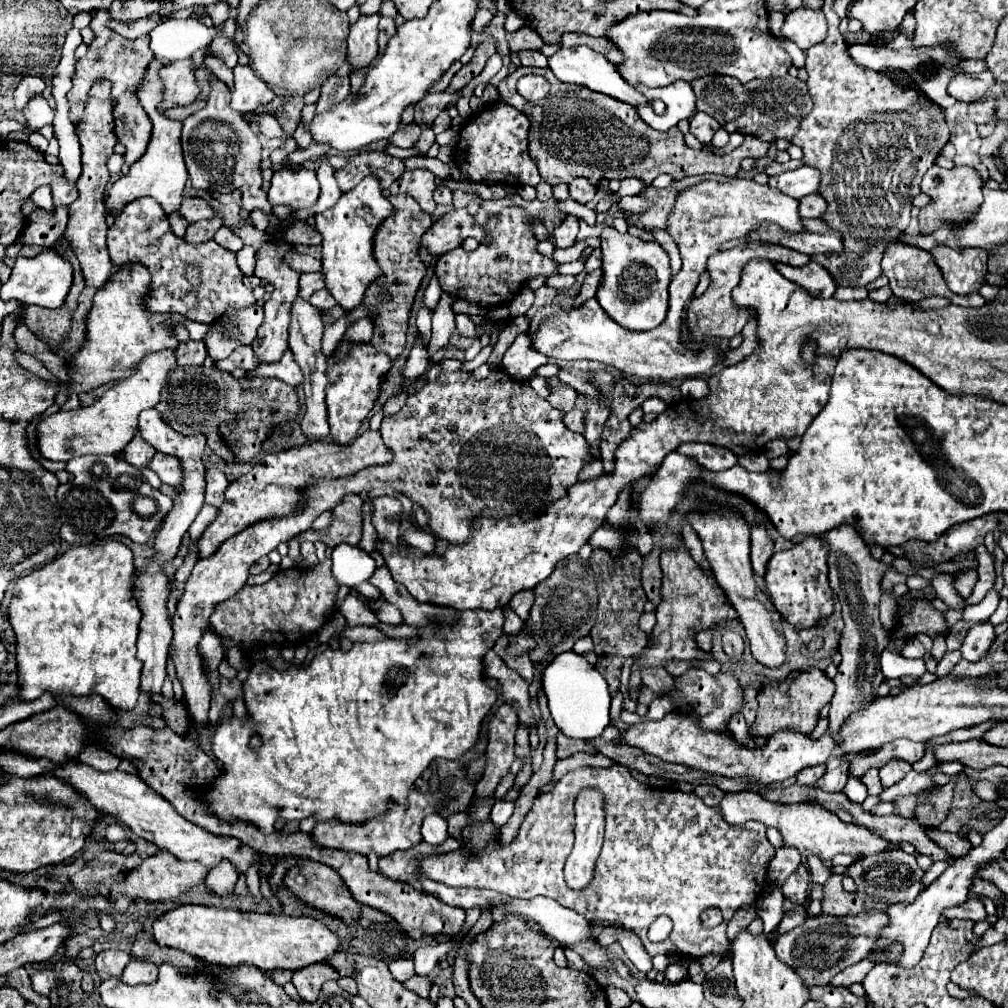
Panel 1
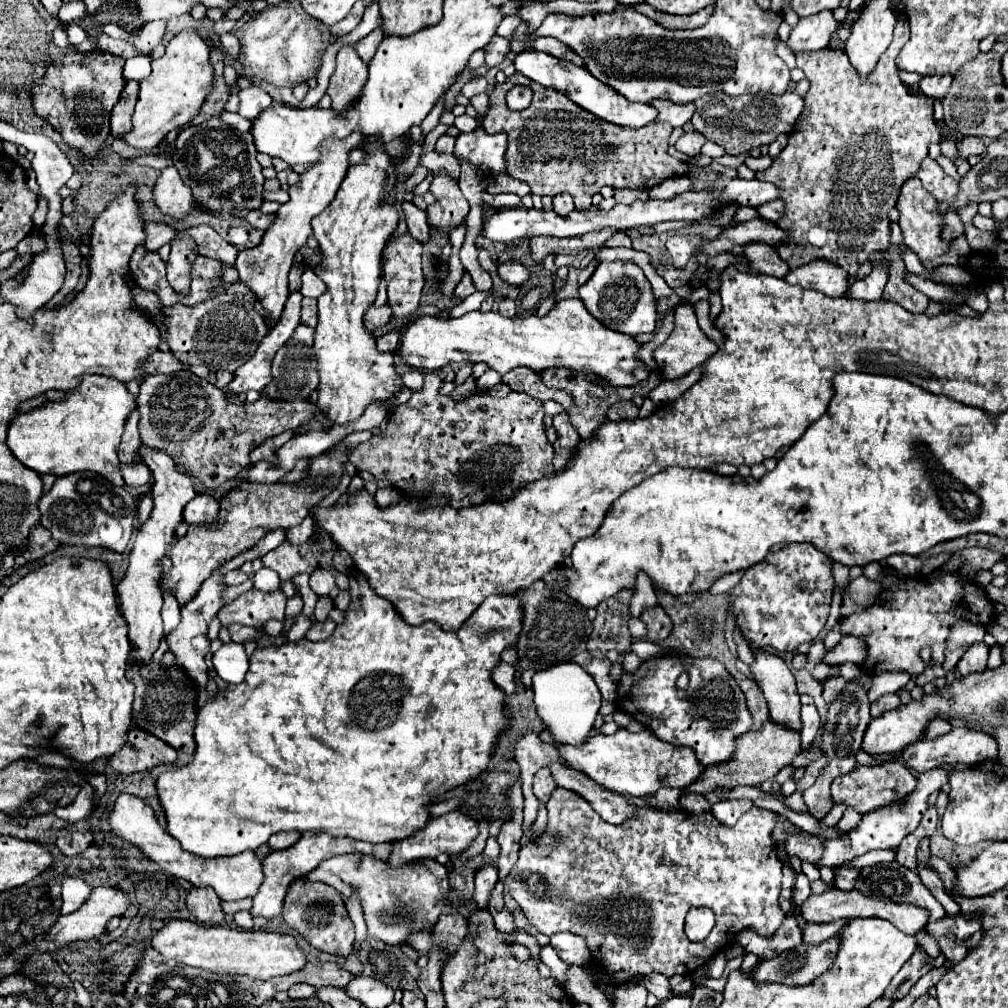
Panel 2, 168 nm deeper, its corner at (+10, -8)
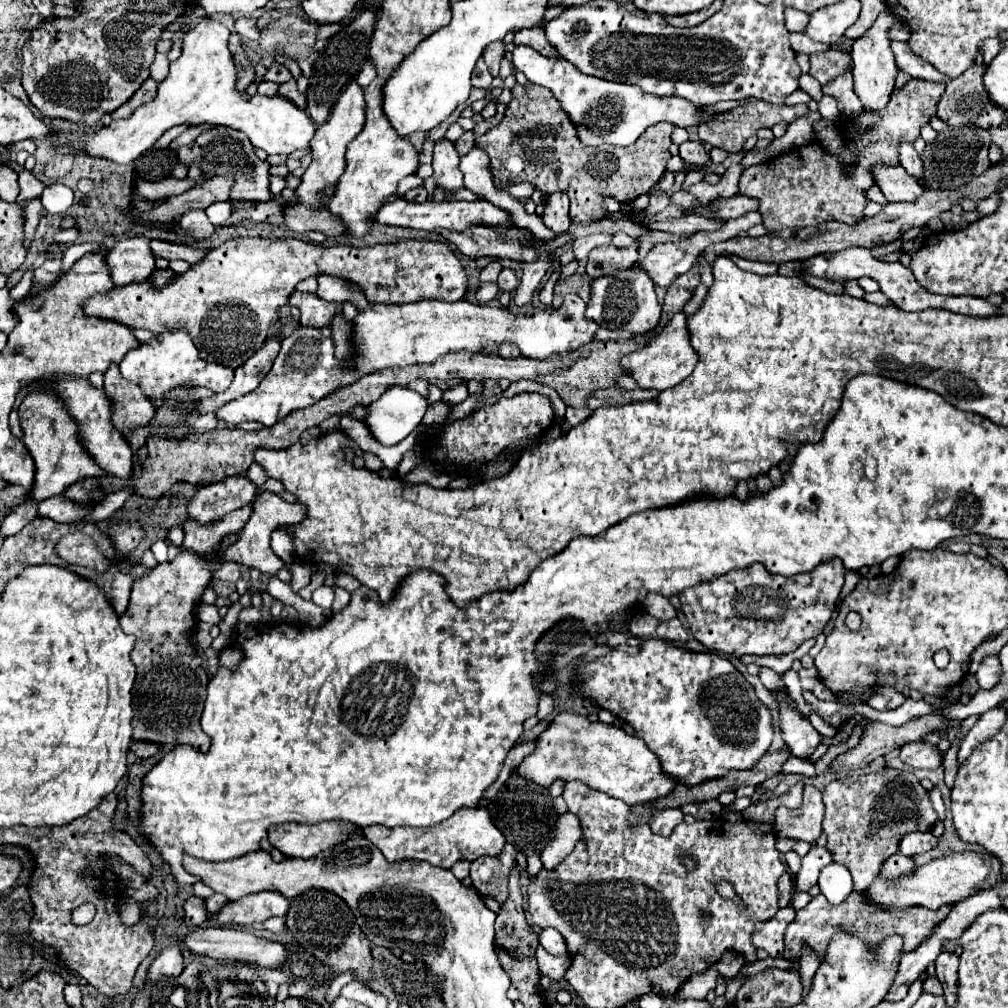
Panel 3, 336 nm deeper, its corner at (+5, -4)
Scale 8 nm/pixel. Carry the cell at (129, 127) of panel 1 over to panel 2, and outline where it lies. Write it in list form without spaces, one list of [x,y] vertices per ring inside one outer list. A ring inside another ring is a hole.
[[[128,80],[118,104],[112,110],[112,118],[110,118],[110,128],[112,128],[110,132],[112,132],[114,138],[120,138],[122,134],[130,132],[136,100],[138,100],[138,82],[136,80]]]

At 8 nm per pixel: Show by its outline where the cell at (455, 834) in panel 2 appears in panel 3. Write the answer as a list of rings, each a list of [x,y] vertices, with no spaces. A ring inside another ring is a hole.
[[[461,808],[455,812],[455,816],[431,828],[385,828],[375,824],[363,828],[363,834],[383,852],[389,862],[425,860],[441,868],[451,868],[461,858],[475,860],[479,856],[497,856],[505,844],[505,836],[491,822],[487,808]]]

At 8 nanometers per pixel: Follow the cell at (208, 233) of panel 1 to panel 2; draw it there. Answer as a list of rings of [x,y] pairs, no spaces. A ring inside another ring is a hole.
[[[190,240],[172,242],[170,260],[166,264],[166,277],[176,292],[186,292],[190,286],[190,268],[196,260],[196,244]]]

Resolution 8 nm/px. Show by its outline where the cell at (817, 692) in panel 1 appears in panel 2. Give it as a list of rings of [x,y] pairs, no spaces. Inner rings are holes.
[[[772,720],[764,722],[762,730],[748,732],[742,738],[736,740],[736,752],[734,760],[726,764],[706,766],[702,776],[694,780],[688,788],[684,788],[684,794],[708,794],[714,788],[734,788],[734,786],[760,786],[766,780],[772,780],[784,766],[792,764],[792,758],[800,752],[800,732],[792,732],[788,728],[776,726]]]

